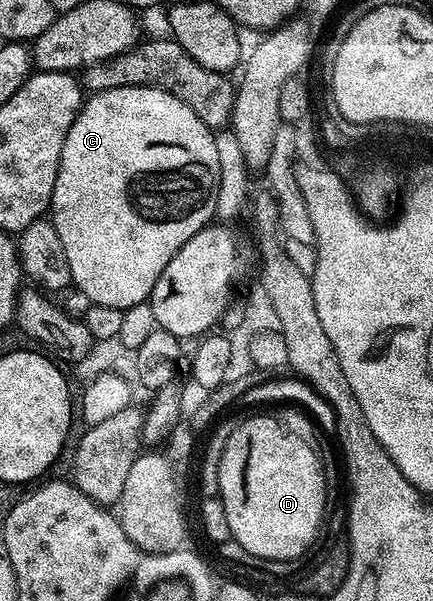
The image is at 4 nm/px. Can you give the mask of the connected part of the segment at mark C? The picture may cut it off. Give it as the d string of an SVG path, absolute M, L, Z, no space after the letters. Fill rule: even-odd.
M127 87L126 89L110 89L109 91L97 91L85 98L80 112L76 114L74 125L70 125L70 133L66 133L66 141L62 145L62 157L58 177L54 181L54 193L52 194L52 206L50 208L50 222L62 241L62 250L66 253L66 261L70 261L70 277L72 287L80 290L85 295L88 303L98 305L110 305L111 307L126 308L130 305L149 302L152 298L152 290L162 277L162 269L170 265L174 253L194 237L203 227L213 222L216 214L216 202L219 189L219 165L218 157L222 153L222 147L216 144L213 128L201 121L198 113L190 109L178 97L166 93L157 87Z

